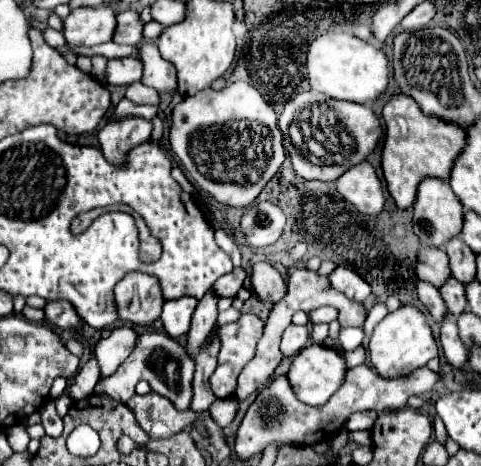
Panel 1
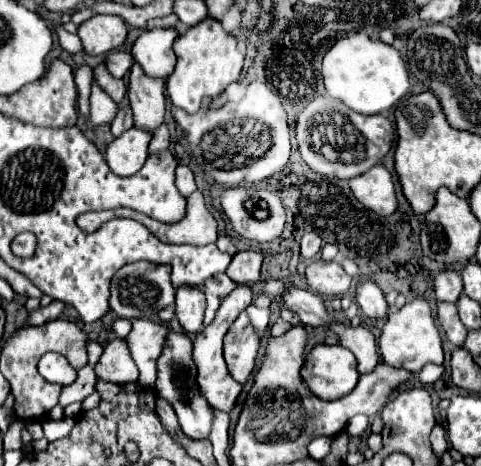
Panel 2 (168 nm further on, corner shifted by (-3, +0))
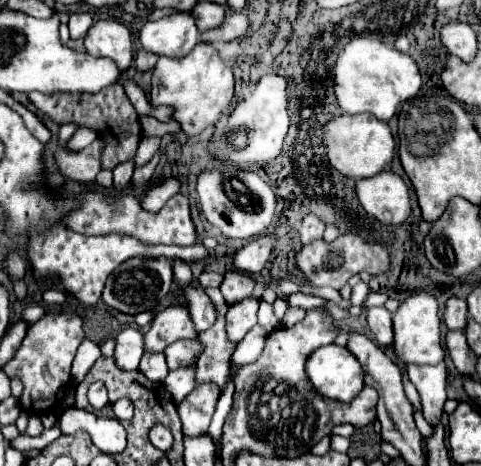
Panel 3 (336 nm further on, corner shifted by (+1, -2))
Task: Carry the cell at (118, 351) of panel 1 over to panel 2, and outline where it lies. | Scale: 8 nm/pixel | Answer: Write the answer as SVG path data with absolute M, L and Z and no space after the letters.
M133 320L131 332L123 338L127 342L127 350L141 370L139 384L145 388L155 386L155 360L159 356L159 348L163 344L163 334L169 332L169 326L157 324L151 320Z

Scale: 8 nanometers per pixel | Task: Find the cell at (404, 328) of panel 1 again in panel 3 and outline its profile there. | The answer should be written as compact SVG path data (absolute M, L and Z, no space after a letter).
M419 292L401 302L399 310L393 314L393 330L395 330L395 352L399 360L409 364L439 364L445 358L445 350L441 346L441 320L439 320L439 304L435 296Z

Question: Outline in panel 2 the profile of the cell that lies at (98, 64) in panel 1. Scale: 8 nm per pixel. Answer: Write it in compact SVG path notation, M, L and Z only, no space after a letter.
M101 62L99 66L95 66L95 80L97 80L97 84L99 84L99 86L101 86L101 88L103 88L115 102L121 102L121 100L125 98L127 88L125 88L123 80L113 78L103 62Z

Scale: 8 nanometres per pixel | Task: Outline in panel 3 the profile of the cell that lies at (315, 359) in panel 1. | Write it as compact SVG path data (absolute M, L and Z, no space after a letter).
M337 344L321 346L309 356L307 376L319 394L341 402L353 400L365 386L359 360Z

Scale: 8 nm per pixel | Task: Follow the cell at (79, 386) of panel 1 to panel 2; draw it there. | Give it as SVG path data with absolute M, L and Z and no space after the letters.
M115 338L105 346L99 362L95 364L95 374L99 380L117 384L139 380L139 368L131 360L131 354L127 354L121 338Z

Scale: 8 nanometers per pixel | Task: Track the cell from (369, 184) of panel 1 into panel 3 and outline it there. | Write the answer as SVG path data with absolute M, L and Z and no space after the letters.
M383 170L381 174L359 180L355 192L365 212L381 224L397 226L411 216L409 186L393 170Z

